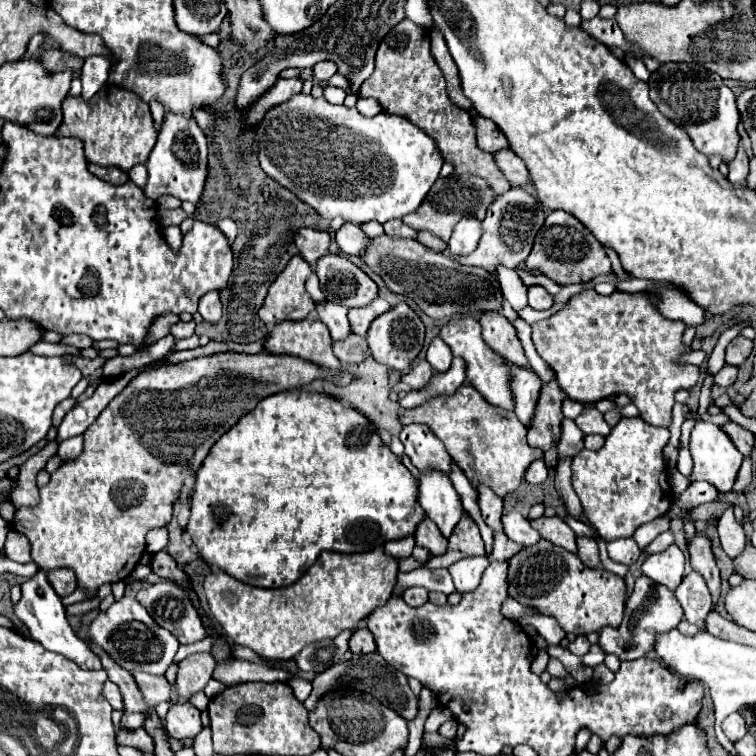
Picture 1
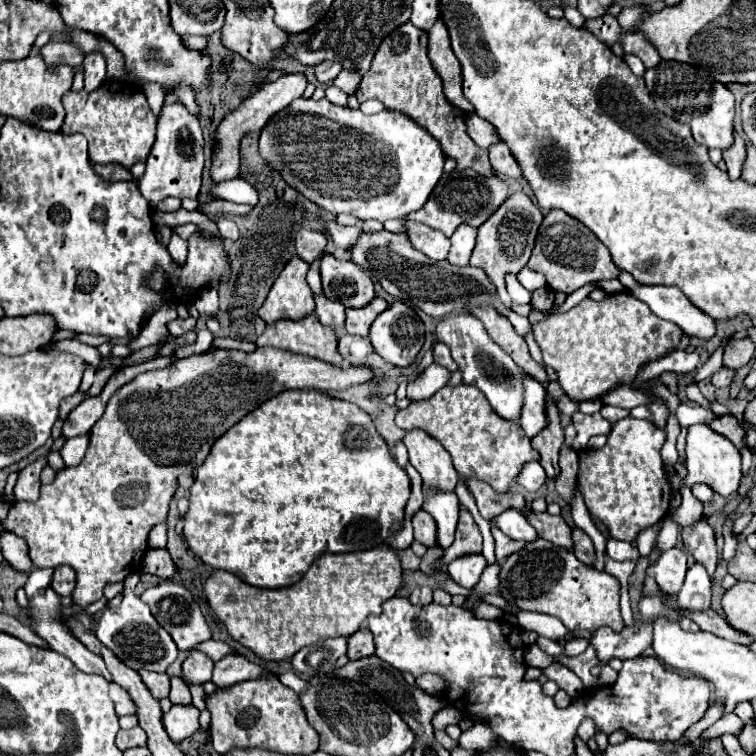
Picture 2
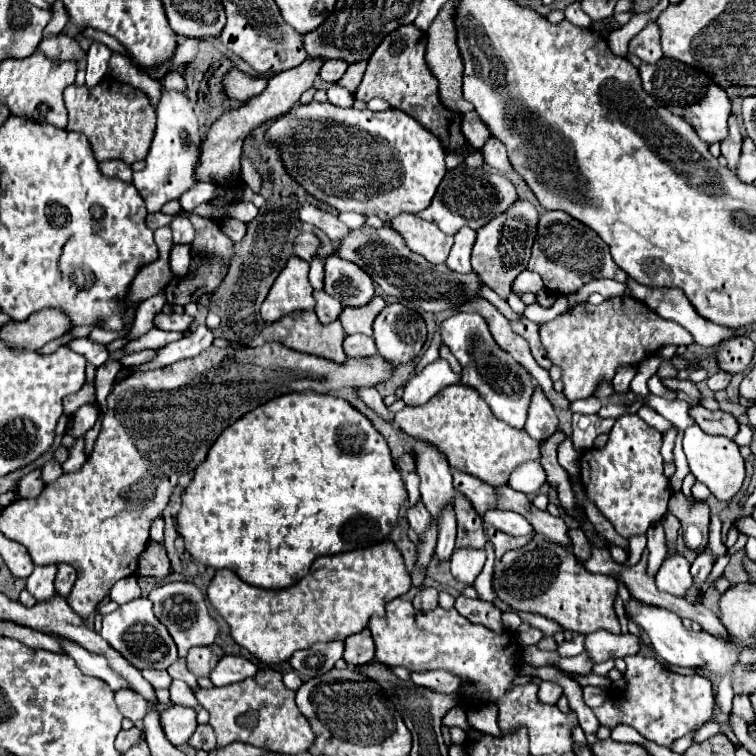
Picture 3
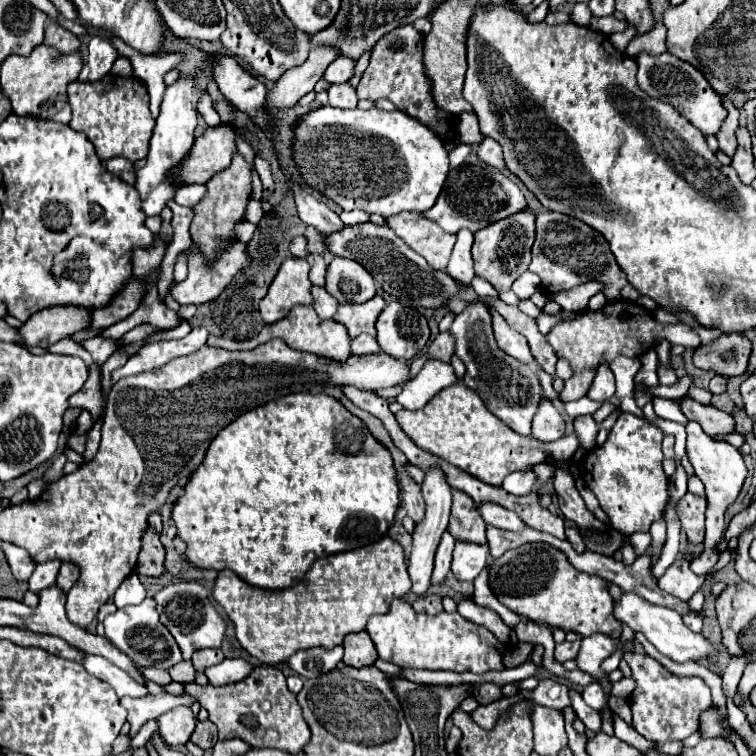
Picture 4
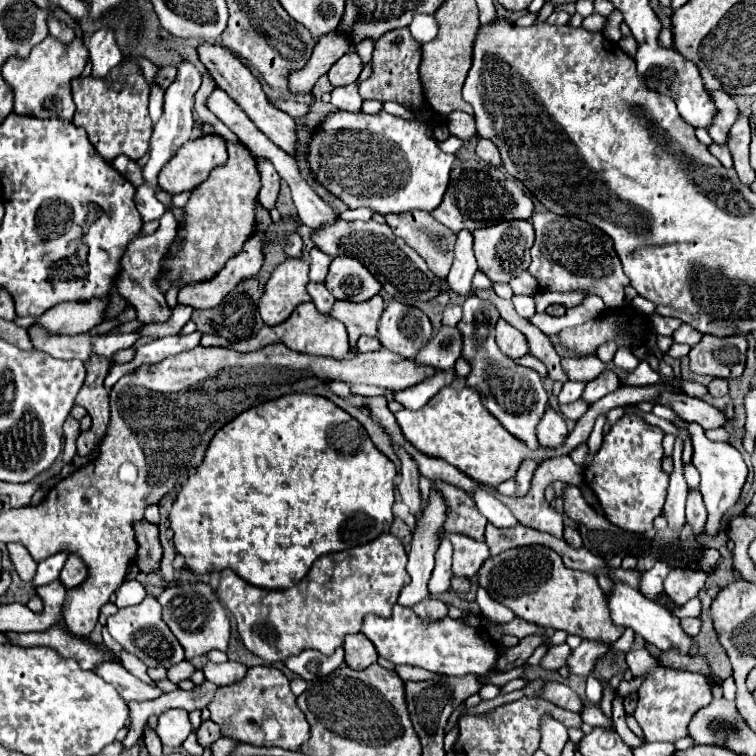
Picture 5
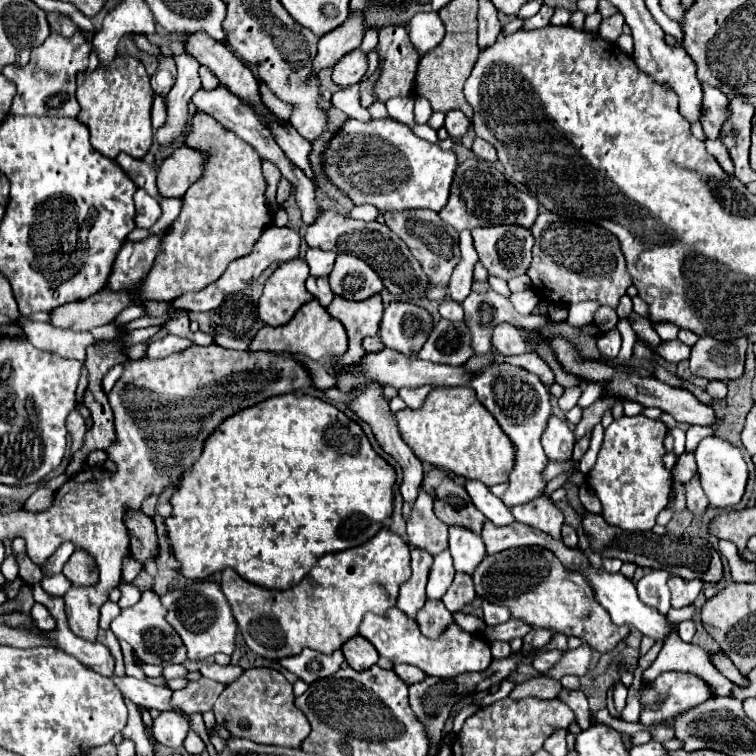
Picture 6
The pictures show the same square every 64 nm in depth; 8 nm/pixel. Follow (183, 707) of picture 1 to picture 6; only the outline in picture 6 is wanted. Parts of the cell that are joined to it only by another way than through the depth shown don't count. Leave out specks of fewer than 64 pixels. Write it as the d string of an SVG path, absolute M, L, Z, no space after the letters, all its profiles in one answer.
M160 712L154 720L154 738L158 744L178 748L182 746L190 726L184 716L176 716L176 712Z

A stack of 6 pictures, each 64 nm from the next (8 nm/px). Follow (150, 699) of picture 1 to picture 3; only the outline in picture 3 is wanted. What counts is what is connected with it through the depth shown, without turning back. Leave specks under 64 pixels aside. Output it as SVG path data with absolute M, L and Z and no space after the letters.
M142 670L142 676L154 686L154 688L170 688L172 678L166 670Z

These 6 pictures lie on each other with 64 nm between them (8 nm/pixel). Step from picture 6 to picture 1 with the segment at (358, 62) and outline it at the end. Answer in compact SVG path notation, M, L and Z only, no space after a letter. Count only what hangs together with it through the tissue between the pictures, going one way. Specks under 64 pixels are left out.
M328 60L326 62L318 62L314 66L314 78L320 80L320 82L328 82L336 72L338 72L338 66L334 62L328 62Z

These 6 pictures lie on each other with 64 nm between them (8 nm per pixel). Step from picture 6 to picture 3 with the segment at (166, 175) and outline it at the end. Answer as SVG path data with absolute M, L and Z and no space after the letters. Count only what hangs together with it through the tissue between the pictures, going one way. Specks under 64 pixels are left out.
M306 58L298 68L290 68L286 72L280 72L280 74L272 76L266 90L260 96L248 100L248 104L242 104L234 112L222 114L210 126L206 138L200 144L200 162L196 166L196 180L198 182L216 182L224 176L230 176L232 172L238 172L240 170L240 152L242 152L244 136L248 132L256 130L266 120L286 114L300 100L300 96L314 84L314 80L316 80L316 76L318 76L324 62L326 62L324 58Z

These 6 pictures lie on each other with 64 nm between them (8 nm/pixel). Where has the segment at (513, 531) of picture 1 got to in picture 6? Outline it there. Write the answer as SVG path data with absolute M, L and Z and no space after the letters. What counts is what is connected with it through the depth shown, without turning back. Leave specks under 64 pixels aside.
M466 480L466 490L474 502L474 506L496 526L504 526L504 524L512 524L514 516L512 512L506 508L506 504L496 498L480 480Z

